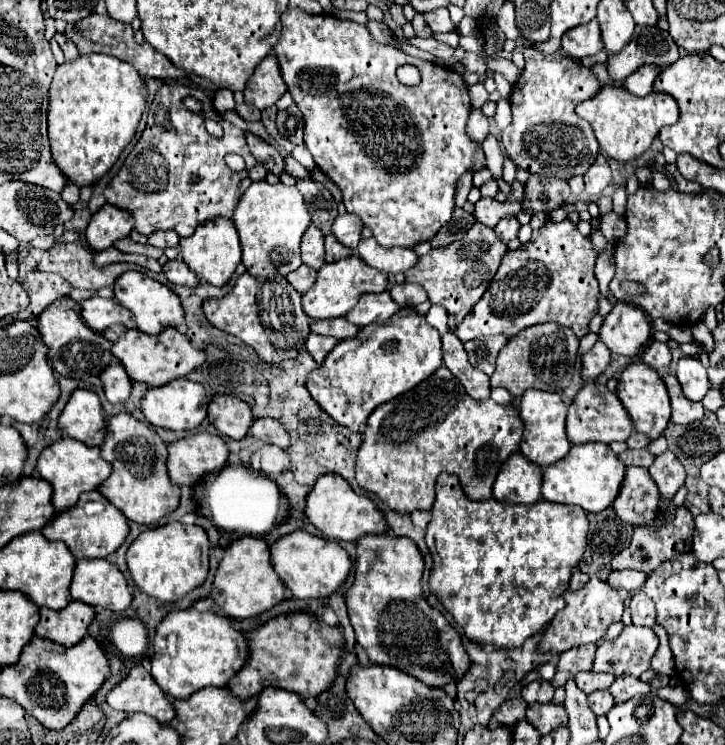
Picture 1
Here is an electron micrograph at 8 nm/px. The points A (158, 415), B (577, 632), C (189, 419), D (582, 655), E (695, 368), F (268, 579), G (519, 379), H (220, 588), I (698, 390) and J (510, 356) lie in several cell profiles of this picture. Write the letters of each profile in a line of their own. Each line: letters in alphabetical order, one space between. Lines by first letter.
A C
B
D
E I
F H
G J

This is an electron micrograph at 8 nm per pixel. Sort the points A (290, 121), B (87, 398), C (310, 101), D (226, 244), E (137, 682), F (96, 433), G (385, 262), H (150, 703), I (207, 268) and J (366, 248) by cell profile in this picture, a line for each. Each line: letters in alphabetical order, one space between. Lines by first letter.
A
B F
C
D I
E H
G J

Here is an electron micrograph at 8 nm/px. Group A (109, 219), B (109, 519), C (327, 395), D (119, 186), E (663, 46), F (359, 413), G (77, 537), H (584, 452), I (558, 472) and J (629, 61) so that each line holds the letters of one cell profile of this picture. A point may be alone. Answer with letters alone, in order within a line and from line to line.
A
B G
C F
D
E J
H I

